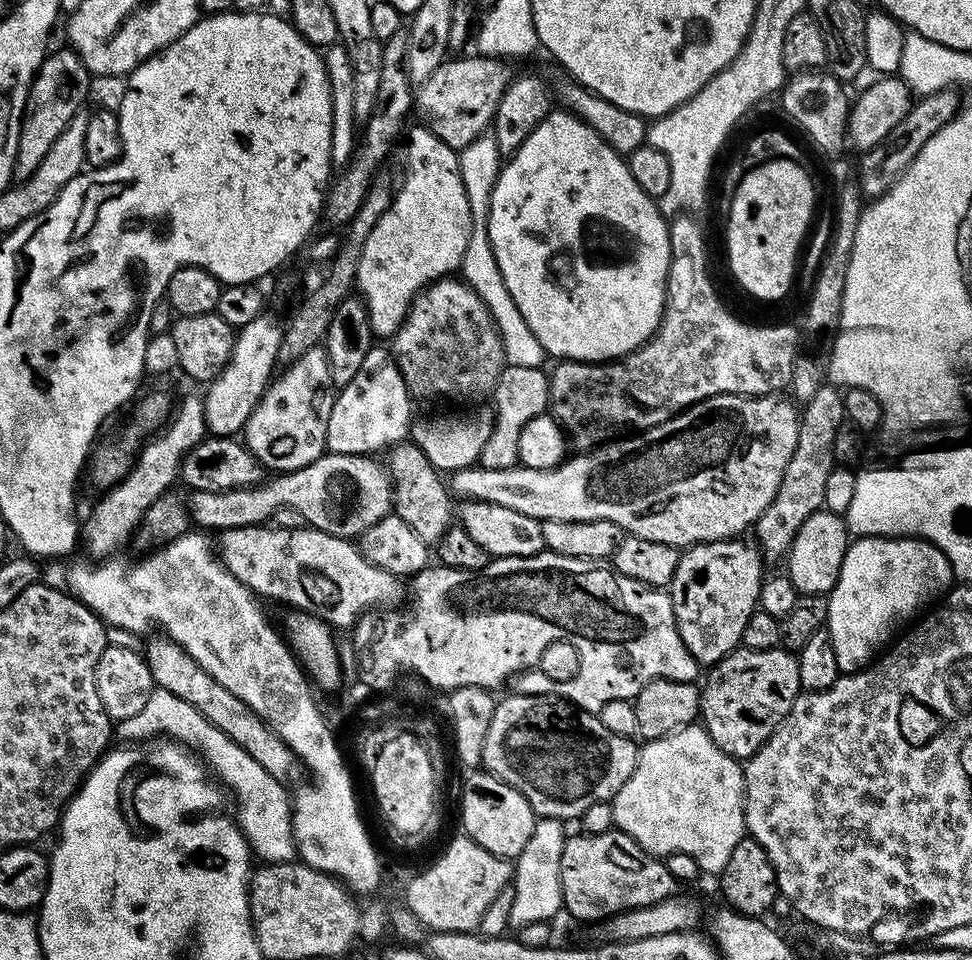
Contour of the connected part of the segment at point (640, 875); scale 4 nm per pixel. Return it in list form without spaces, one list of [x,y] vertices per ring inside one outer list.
[[[625,832],[569,835],[564,842],[560,877],[564,908],[576,920],[603,922],[618,912],[658,904],[677,891],[678,882],[663,859],[640,853],[638,842]]]

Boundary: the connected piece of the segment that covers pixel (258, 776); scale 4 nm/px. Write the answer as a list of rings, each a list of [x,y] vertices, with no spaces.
[[[156,688],[150,694],[146,706],[134,714],[134,718],[119,721],[118,732],[128,742],[140,742],[145,738],[175,738],[187,746],[193,753],[202,757],[203,763],[210,769],[211,775],[229,793],[237,796],[236,804],[240,807],[238,823],[241,832],[248,839],[248,847],[259,861],[267,863],[287,863],[297,855],[292,830],[292,804],[290,792],[281,781],[276,780],[234,738],[222,734],[218,726],[214,726],[190,702],[182,702],[182,698],[174,698],[166,690]]]

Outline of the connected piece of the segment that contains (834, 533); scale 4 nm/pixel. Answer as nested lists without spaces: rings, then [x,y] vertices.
[[[820,509],[799,527],[786,557],[786,574],[801,595],[827,595],[840,578],[842,562],[850,543],[847,521],[839,514]]]

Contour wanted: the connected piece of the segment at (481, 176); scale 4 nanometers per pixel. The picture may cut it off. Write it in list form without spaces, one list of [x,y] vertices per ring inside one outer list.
[[[485,134],[479,136],[474,142],[470,142],[470,146],[459,149],[458,155],[462,182],[466,186],[466,198],[470,202],[470,214],[472,215],[470,242],[466,242],[466,254],[460,263],[462,279],[465,284],[475,290],[478,298],[482,298],[482,302],[486,302],[492,316],[499,317],[500,312],[515,313],[514,298],[510,298],[510,290],[506,290],[506,282],[502,282],[502,270],[498,270],[498,262],[494,258],[494,250],[490,246],[488,237],[490,198],[502,167],[500,151],[494,137],[491,134]]]

